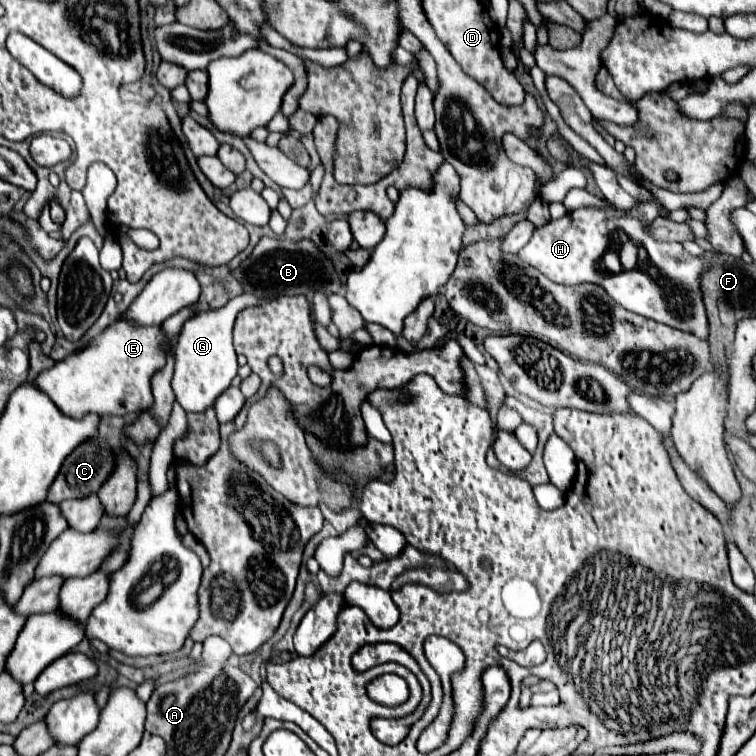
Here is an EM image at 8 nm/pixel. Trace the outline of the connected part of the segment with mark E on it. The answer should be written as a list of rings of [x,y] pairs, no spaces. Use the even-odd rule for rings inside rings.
[[[114,322],[98,338],[94,338],[84,350],[66,356],[50,370],[44,370],[34,386],[42,390],[52,402],[70,418],[84,418],[86,414],[126,416],[144,412],[152,406],[150,376],[166,364],[160,350],[160,328],[130,326],[128,322]]]

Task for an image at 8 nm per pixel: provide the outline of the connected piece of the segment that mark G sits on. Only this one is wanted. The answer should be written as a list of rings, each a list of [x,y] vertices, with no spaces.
[[[240,294],[232,298],[226,306],[218,310],[196,312],[184,322],[182,332],[178,336],[178,344],[176,344],[176,354],[174,354],[176,366],[174,366],[172,390],[176,394],[176,400],[186,412],[204,412],[230,386],[238,370],[236,352],[232,346],[234,318],[244,308],[258,306],[260,302],[262,300],[252,294]]]

